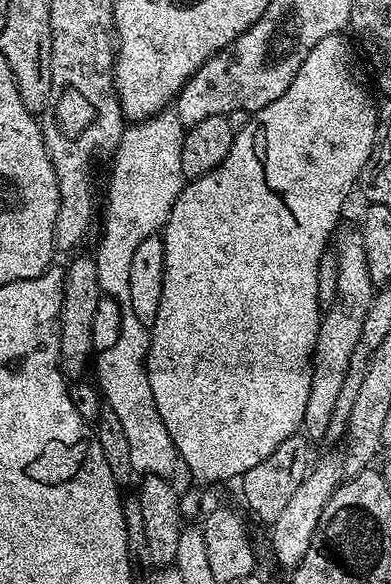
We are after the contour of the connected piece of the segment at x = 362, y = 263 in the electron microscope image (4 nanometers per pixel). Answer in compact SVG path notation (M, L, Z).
M338 229L335 234L335 253L339 260L339 292L335 296L335 304L322 313L321 327L315 340L313 360L311 363L311 392L307 392L307 412L303 412L301 425L306 438L321 440L330 423L343 380L346 379L351 355L355 352L355 344L359 344L359 332L363 332L363 320L367 320L367 308L371 308L371 300L375 287L367 272L367 252L363 248L363 236L360 229Z

